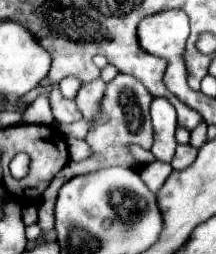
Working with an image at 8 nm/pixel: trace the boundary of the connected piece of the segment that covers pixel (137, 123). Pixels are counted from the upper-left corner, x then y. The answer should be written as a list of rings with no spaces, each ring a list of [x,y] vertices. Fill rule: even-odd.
[[[118,74],[112,82],[108,82],[106,86],[106,94],[102,100],[102,116],[100,120],[96,120],[96,124],[90,126],[88,130],[88,146],[92,150],[92,156],[88,156],[82,162],[70,164],[72,172],[58,172],[52,182],[50,188],[46,188],[44,196],[42,196],[42,204],[38,208],[38,226],[42,232],[54,230],[54,202],[58,196],[58,190],[62,188],[62,184],[68,178],[74,178],[78,174],[86,174],[86,172],[96,172],[108,166],[124,166],[124,168],[138,168],[140,162],[128,152],[130,144],[138,144],[144,150],[152,148],[152,124],[150,124],[150,102],[152,96],[150,92],[144,88],[144,84],[140,84],[140,80],[136,80],[130,74]]]

